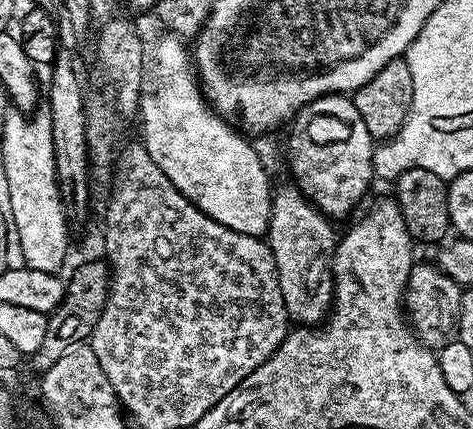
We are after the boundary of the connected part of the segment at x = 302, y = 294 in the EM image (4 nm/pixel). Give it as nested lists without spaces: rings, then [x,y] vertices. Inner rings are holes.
[[[286,183],[272,194],[273,206],[269,216],[267,240],[275,255],[279,291],[290,318],[305,327],[326,320],[333,303],[333,248],[339,237],[333,234],[334,222],[313,206],[297,186]]]

